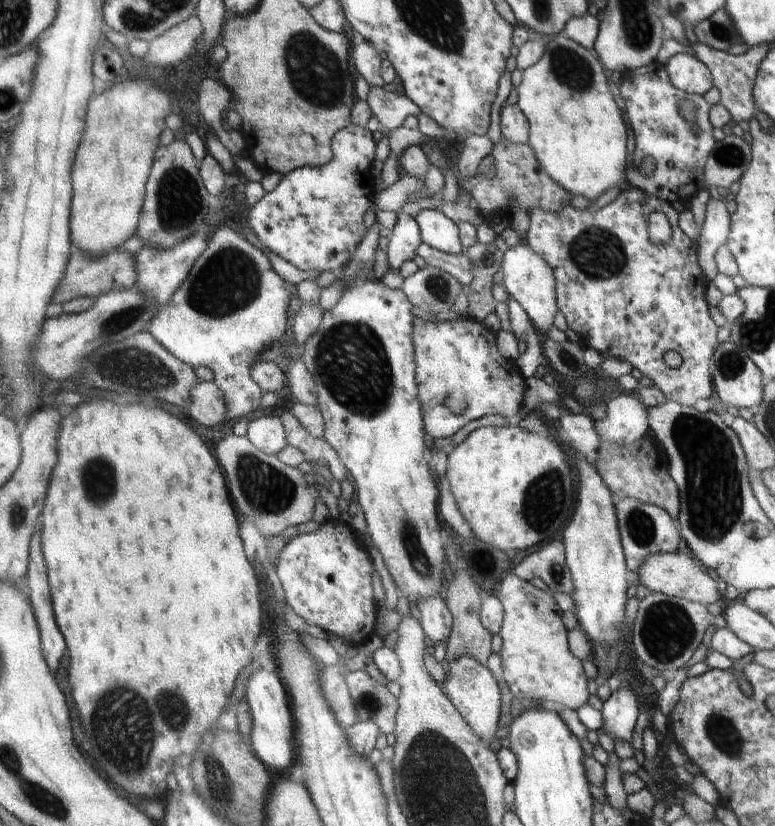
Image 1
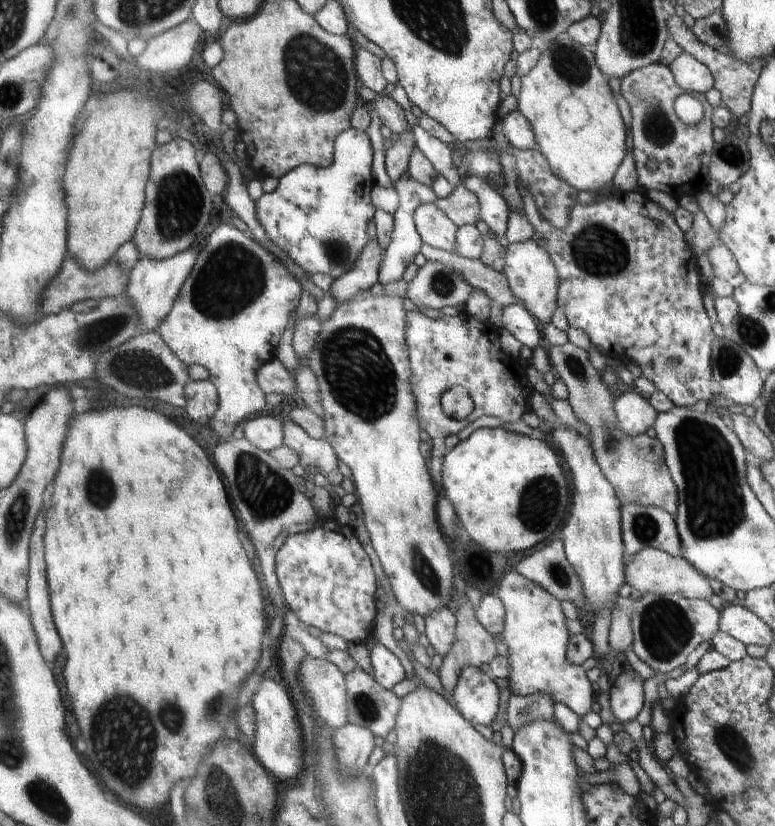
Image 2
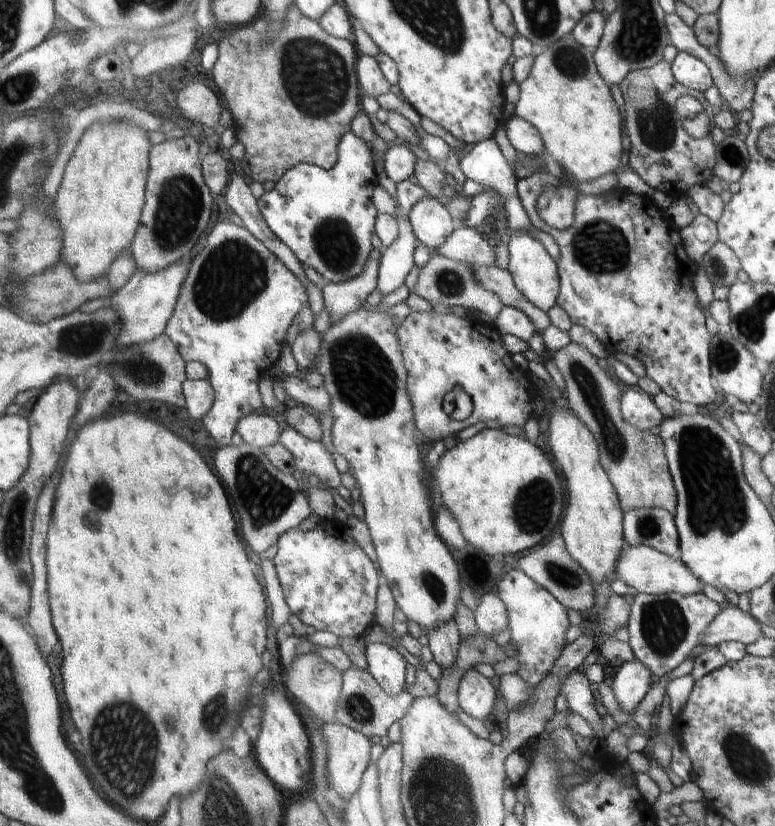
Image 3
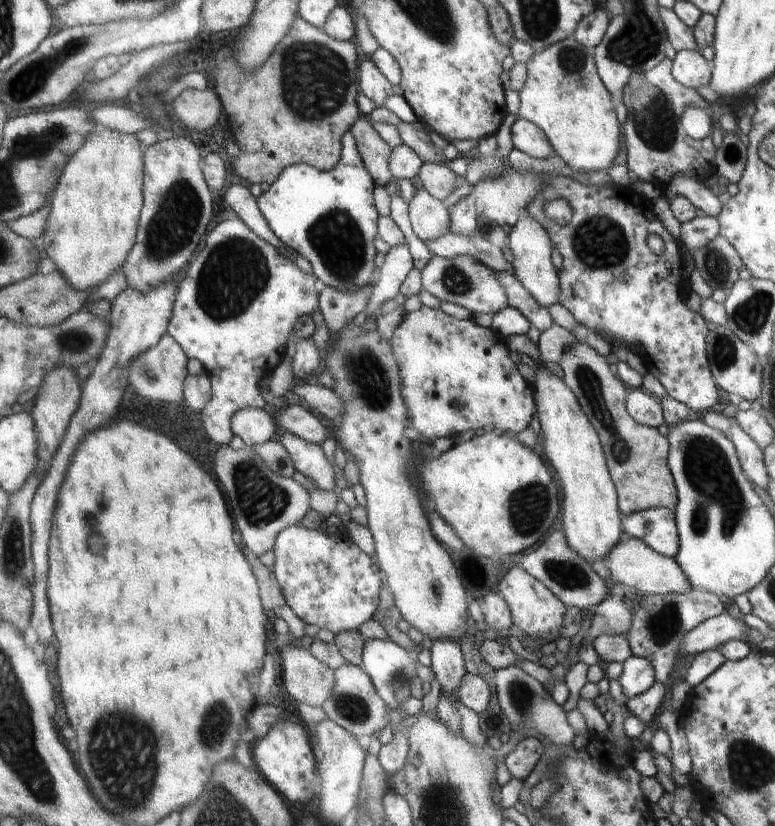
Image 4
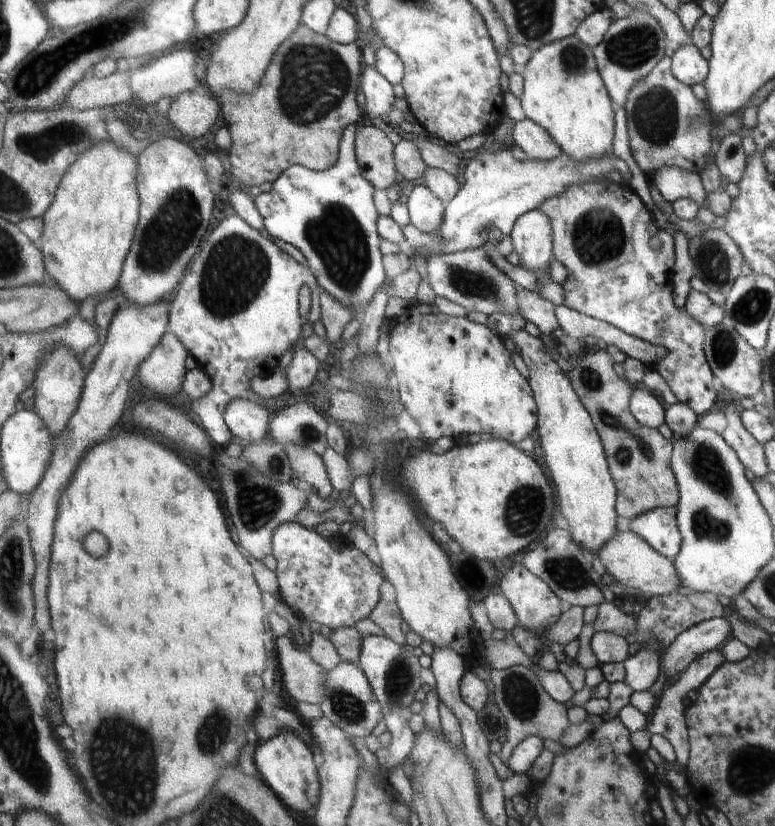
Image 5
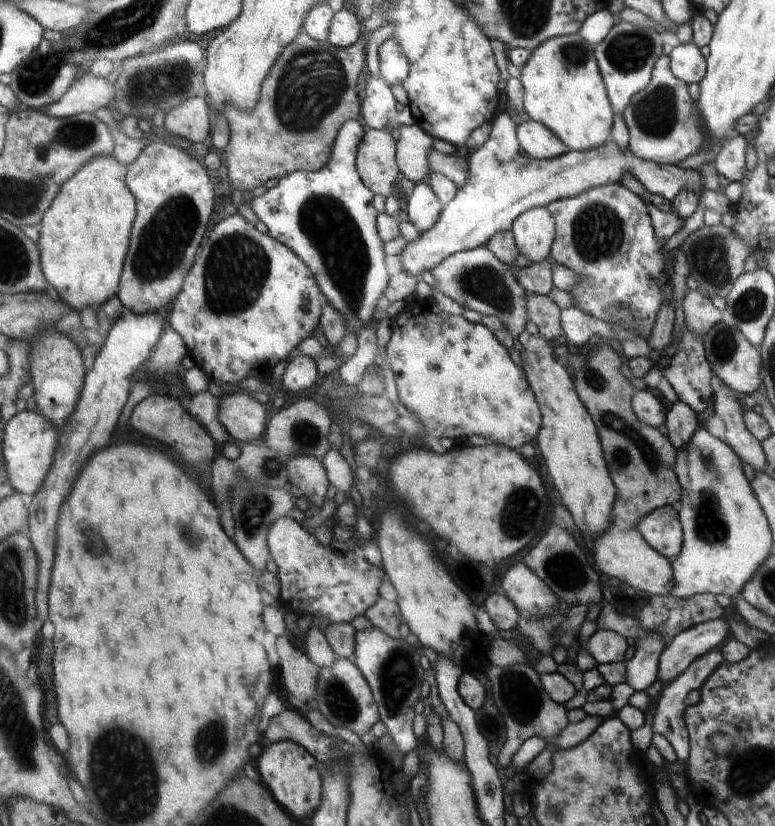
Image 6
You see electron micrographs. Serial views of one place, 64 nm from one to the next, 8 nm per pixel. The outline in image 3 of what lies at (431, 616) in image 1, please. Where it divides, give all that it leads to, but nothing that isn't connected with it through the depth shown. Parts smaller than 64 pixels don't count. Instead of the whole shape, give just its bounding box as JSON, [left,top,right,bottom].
[427,622,460,672]

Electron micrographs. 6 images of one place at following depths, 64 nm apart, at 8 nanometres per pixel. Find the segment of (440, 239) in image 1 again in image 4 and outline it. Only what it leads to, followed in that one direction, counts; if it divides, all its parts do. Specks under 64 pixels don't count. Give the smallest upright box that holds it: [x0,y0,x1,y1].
[408,188,450,242]

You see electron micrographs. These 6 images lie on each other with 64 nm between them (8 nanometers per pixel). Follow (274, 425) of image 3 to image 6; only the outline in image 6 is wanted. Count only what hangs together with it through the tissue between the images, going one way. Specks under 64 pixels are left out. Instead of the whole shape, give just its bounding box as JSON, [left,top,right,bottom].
[220,392,268,445]

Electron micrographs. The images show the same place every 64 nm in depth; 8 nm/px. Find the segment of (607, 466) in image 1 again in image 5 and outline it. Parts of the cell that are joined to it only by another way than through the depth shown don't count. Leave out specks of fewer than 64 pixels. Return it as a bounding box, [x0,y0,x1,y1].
[566,349,680,523]

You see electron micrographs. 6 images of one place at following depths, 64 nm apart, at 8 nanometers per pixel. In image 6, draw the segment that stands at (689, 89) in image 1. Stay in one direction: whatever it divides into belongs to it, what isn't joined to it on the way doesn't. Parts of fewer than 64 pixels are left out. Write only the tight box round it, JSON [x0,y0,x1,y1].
[670,42,706,84]

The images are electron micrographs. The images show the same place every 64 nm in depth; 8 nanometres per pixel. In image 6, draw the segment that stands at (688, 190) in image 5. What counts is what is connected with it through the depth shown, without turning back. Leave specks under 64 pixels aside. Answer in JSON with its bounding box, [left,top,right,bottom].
[399,110,701,280]

